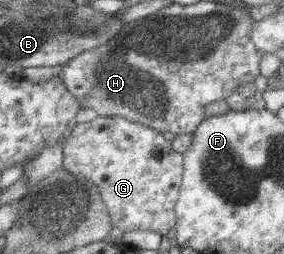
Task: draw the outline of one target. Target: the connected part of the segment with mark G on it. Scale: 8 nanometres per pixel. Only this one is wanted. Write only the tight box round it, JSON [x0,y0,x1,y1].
[63,116,185,235]

